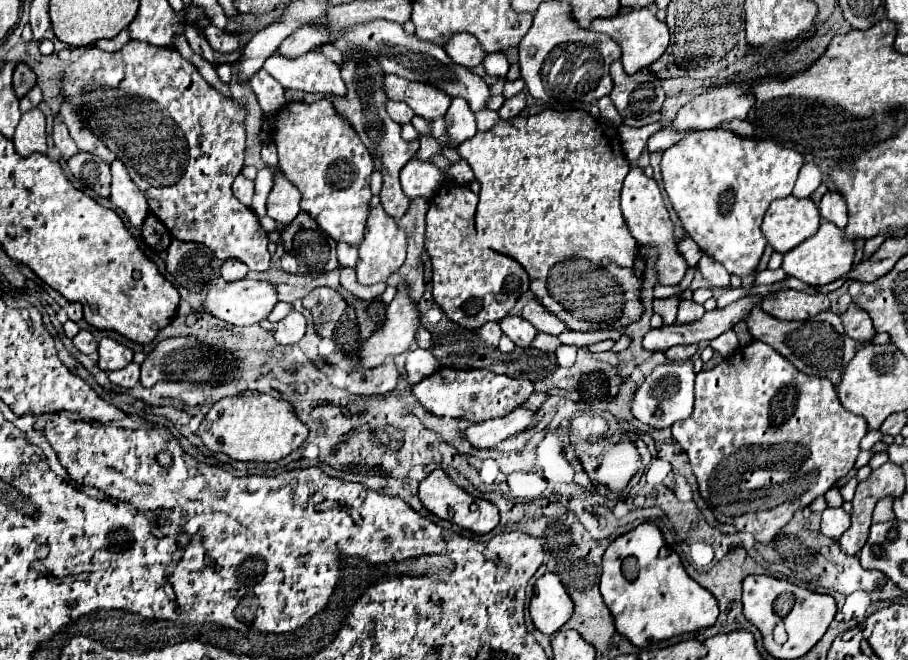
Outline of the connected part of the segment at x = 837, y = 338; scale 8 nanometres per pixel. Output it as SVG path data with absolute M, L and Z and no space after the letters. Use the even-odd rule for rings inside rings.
M754 306L752 314L748 314L746 318L746 324L748 324L750 334L756 340L762 340L768 346L772 346L776 352L788 358L798 370L820 376L820 378L828 378L834 384L838 384L840 370L848 366L850 358L856 354L856 348L858 348L858 344L852 338L848 338L848 334L844 332L840 316L832 312L820 312L802 322L784 322L784 320L764 314L764 310Z

